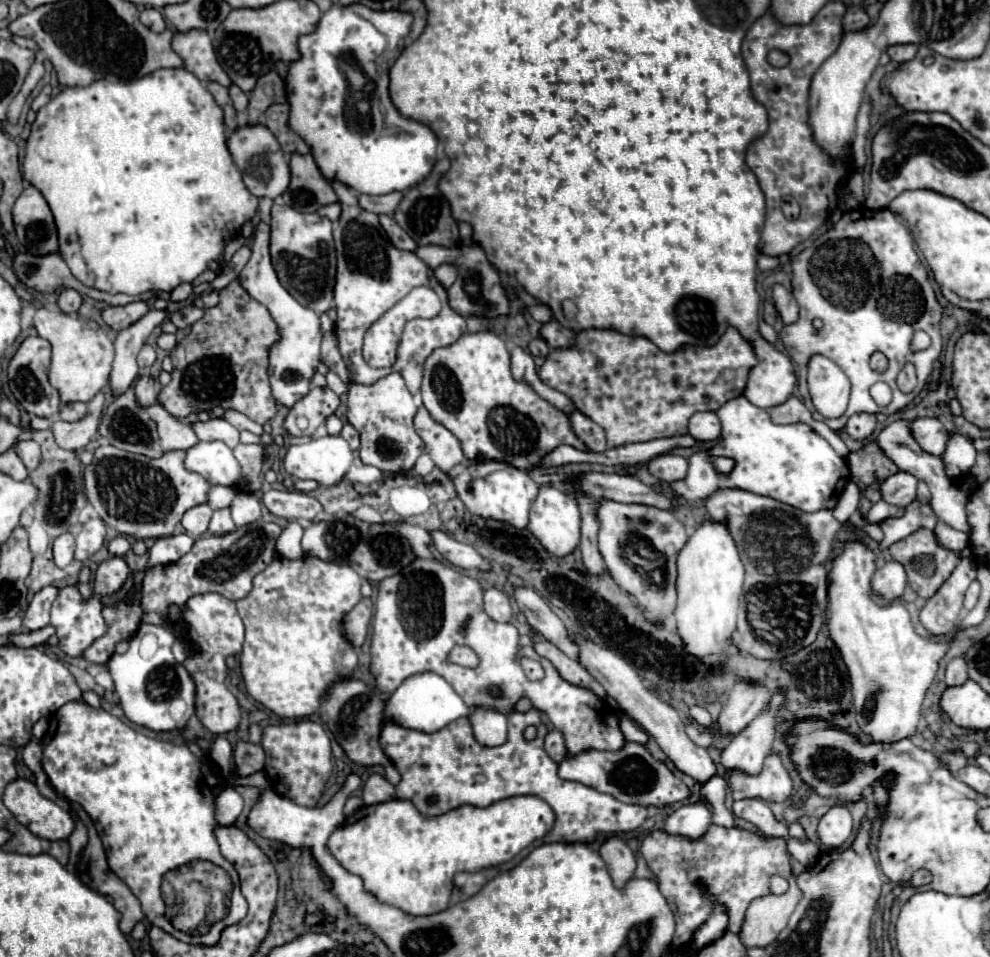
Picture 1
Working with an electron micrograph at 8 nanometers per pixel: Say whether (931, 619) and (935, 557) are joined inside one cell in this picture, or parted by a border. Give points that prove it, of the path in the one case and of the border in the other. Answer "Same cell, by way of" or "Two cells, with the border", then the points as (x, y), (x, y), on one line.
Two cells, with the border (923, 601), (930, 599), (938, 591), (944, 584), (944, 581), (950, 577), (960, 559)

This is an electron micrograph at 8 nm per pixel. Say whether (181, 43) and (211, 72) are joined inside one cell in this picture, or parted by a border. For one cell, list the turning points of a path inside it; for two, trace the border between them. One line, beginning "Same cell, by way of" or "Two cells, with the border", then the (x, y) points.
Same cell, by way of (192, 56), (204, 62)

